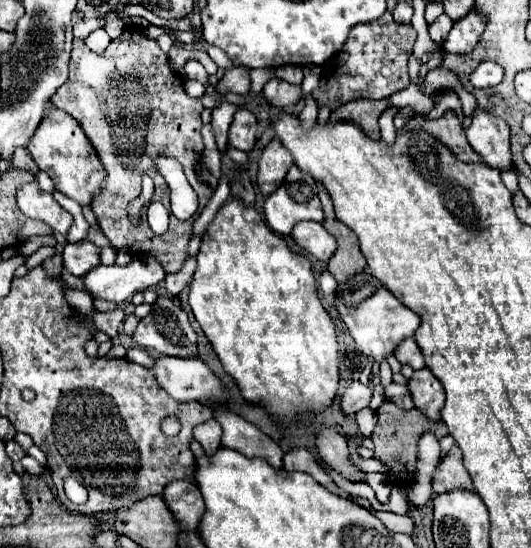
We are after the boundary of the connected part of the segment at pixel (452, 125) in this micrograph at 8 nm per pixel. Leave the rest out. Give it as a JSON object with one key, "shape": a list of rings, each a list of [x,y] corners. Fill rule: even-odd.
{"shape":[[[446,111],[442,115],[442,119],[432,119],[432,121],[422,121],[420,127],[430,133],[432,137],[440,139],[442,143],[446,143],[452,153],[456,157],[460,157],[462,161],[480,161],[480,157],[476,155],[476,151],[468,145],[464,127],[460,123],[460,119],[456,117],[454,111]]]}

